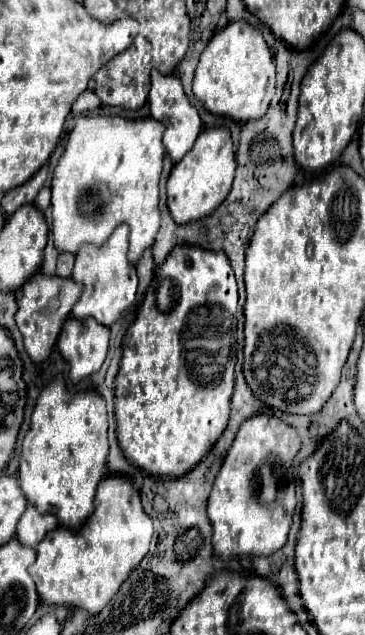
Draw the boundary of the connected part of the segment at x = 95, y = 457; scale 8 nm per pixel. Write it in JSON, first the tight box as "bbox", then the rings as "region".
{"bbox":[18,374,108,528],"region":[[[58,374],[38,396],[30,428],[22,442],[22,456],[18,466],[18,480],[24,496],[38,506],[40,512],[48,512],[58,516],[62,526],[78,528],[86,516],[92,512],[94,492],[102,476],[106,474],[106,456],[108,456],[108,440],[106,440],[108,420],[106,420],[106,402],[98,392],[80,392],[68,394],[64,376]]]}

